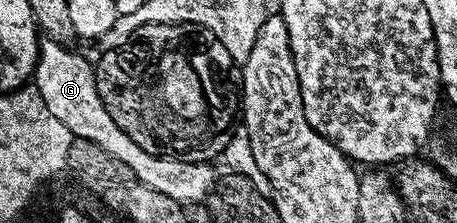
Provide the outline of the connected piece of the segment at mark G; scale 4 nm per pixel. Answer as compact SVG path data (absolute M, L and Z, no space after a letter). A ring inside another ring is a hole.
M48 38L39 45L33 87L41 94L45 106L49 106L49 114L65 125L72 137L93 142L113 158L125 162L125 166L129 166L129 170L133 170L133 174L153 190L169 194L169 198L180 202L202 201L215 187L217 172L211 169L212 165L207 162L194 164L188 160L173 160L169 156L154 156L141 150L141 146L137 146L137 142L133 142L133 138L129 138L129 134L125 134L125 130L121 130L121 126L109 118L109 110L105 110L97 94L92 61L87 61L81 53L71 50L68 45L58 44Z

